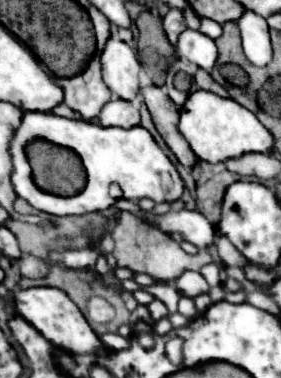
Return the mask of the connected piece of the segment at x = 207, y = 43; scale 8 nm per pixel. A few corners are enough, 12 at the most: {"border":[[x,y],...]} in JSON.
{"border":[[184,30],[178,52],[192,64],[210,70],[218,48],[212,38]]}

